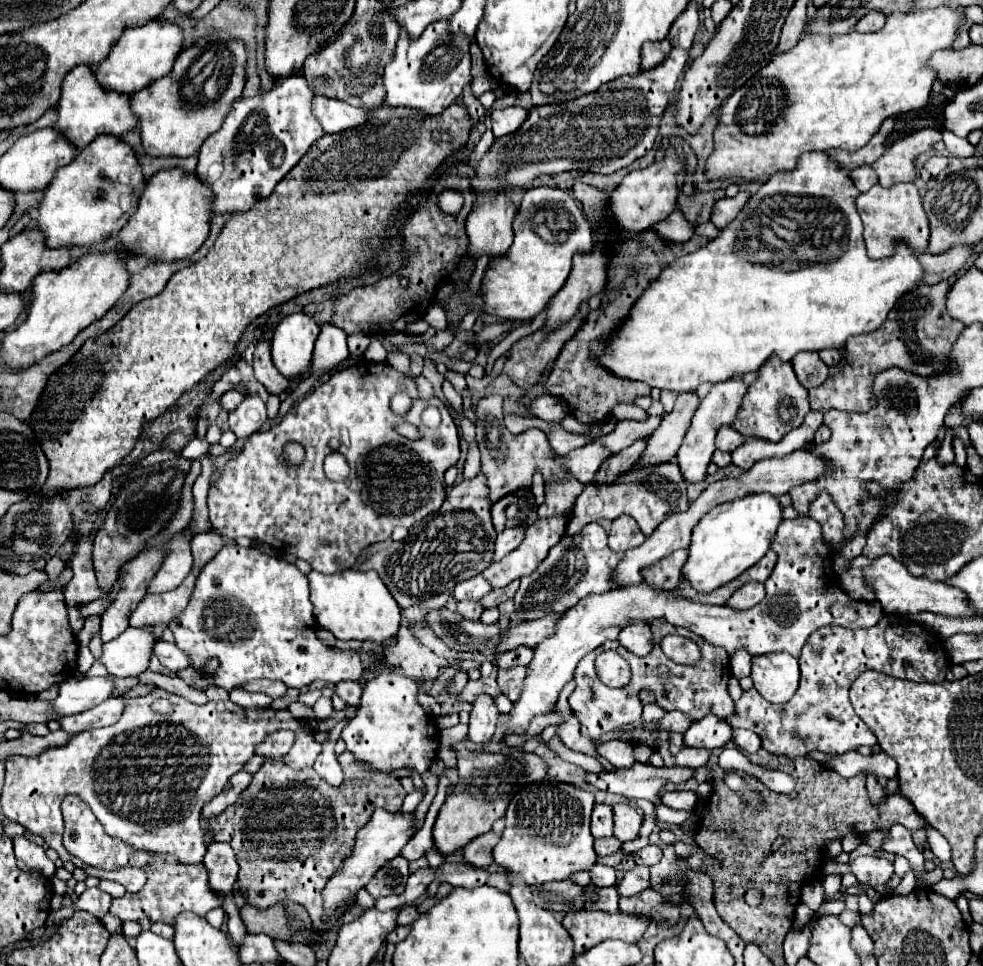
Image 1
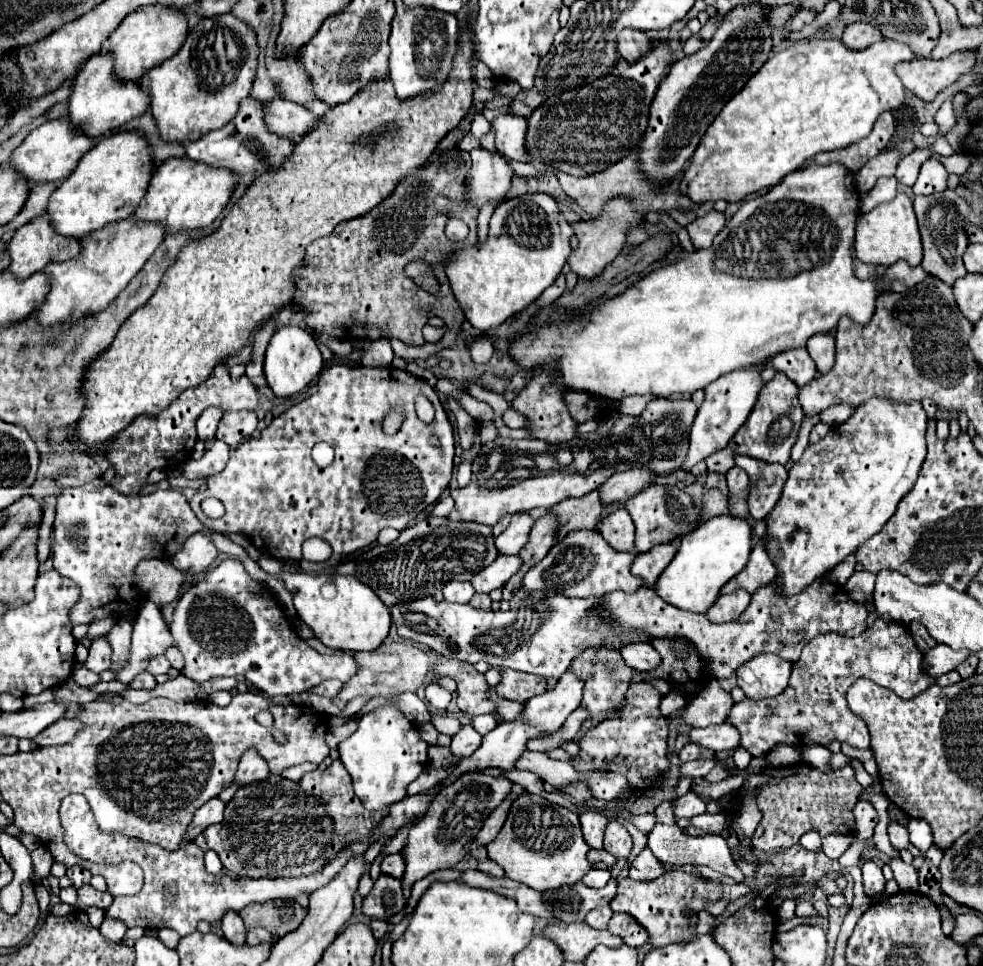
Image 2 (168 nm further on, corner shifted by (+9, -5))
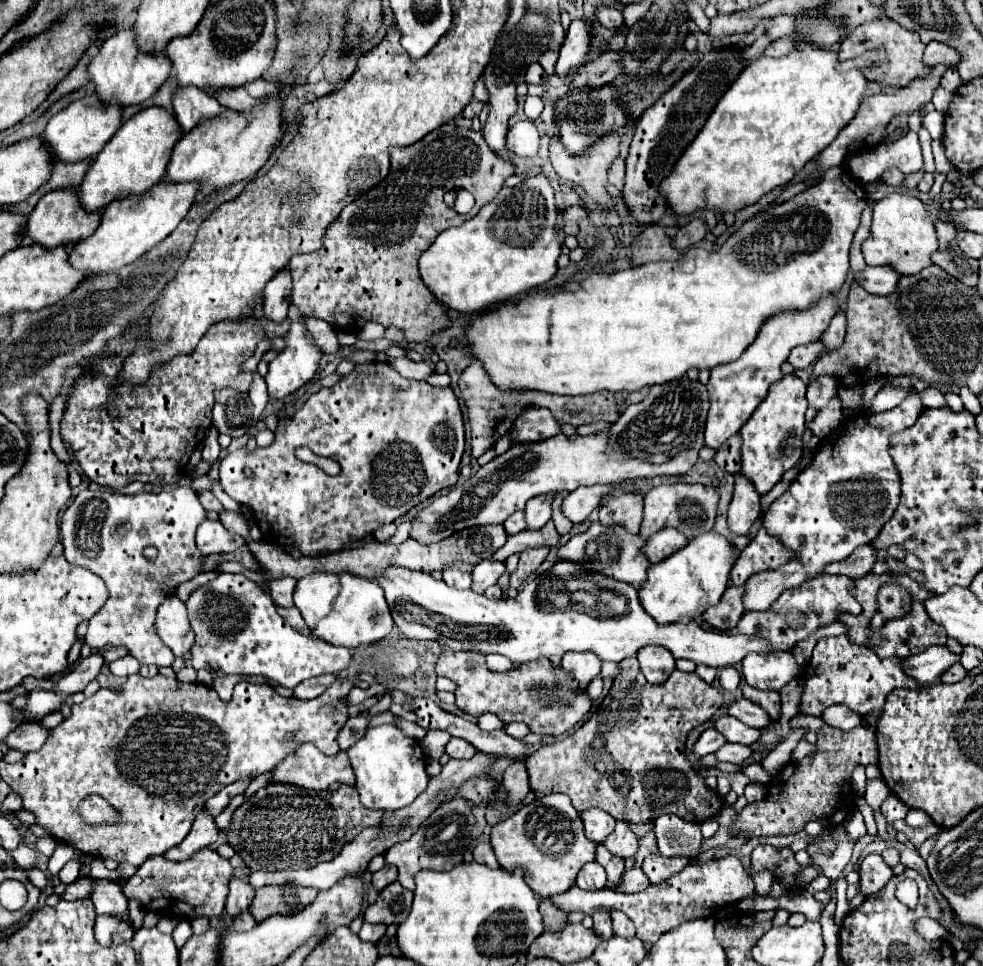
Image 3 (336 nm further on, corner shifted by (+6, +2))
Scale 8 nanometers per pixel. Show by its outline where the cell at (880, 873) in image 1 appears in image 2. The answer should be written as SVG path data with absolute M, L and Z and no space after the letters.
M865 862L861 866L861 870L863 870L863 890L865 890L865 894L871 900L875 900L875 896L881 894L883 886L885 886L885 878L881 874L881 866L875 864L875 862Z

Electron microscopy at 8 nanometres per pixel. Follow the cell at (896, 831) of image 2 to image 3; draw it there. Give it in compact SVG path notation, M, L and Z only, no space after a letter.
M888 795L888 799L882 803L880 811L882 811L882 815L886 817L888 823L894 823L894 821L906 817L908 807L906 807L906 805L896 797L896 795Z

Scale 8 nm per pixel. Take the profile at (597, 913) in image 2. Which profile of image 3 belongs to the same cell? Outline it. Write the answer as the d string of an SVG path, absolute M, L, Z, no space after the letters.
M600 911L600 913L594 913L592 915L594 919L594 931L596 935L600 935L600 939L610 939L614 933L612 933L612 925L610 925L610 913L608 911Z

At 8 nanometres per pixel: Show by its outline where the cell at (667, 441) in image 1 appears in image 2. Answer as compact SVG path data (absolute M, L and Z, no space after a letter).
M629 468L623 474L613 474L603 486L601 486L601 504L609 502L623 502L635 494L639 494L649 482L653 482L657 476L653 470L645 468Z

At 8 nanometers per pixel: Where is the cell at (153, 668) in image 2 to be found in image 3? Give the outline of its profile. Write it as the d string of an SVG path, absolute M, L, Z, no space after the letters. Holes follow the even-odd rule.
M170 487L160 493L140 491L134 495L86 489L74 497L60 521L64 557L72 565L94 571L110 591L104 607L88 621L86 643L90 647L124 647L140 663L172 665L174 653L156 635L154 617L160 603L168 595L174 595L180 583L202 573L206 557L200 555L194 535L204 519L206 511L188 487ZM148 545L158 549L154 561L146 561L142 555Z

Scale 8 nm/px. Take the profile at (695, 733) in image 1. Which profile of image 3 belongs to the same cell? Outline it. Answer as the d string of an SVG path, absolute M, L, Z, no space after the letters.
M720 717L714 725L726 739L728 743L740 743L740 745L752 745L760 739L760 731L758 729L752 729L744 723L740 723L736 717Z

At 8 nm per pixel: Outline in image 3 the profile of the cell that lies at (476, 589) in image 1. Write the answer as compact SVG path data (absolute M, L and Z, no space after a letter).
M446 569L444 571L444 581L450 587L456 587L456 589L470 589L470 585L472 585L470 573L460 571L460 569Z

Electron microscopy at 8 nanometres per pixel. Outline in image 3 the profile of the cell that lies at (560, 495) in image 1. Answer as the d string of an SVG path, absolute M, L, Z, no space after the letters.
M538 547L538 549L522 551L520 563L518 563L516 571L510 575L510 587L518 589L526 581L526 577L530 577L540 567L540 563L546 559L548 551L550 551L548 547Z

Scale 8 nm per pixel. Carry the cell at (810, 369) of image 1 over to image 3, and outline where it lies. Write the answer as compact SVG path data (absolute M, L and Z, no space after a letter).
M820 341L794 347L792 353L790 353L790 357L788 357L788 363L792 363L796 369L806 369L808 365L812 365L812 363L820 357L820 353L822 353L824 349L826 349L826 347L824 347Z

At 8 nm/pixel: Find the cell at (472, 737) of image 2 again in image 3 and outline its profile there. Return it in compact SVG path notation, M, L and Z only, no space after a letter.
M452 737L450 743L446 745L446 753L448 753L452 759L470 759L470 757L476 753L476 749L474 749L468 741L458 739L458 737Z

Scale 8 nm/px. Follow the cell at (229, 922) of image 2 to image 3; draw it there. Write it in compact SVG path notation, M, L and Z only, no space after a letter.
M242 863L236 871L234 871L234 879L230 883L230 893L226 897L226 911L234 917L240 911L250 907L250 901L254 899L254 887L248 883L248 875L252 871Z

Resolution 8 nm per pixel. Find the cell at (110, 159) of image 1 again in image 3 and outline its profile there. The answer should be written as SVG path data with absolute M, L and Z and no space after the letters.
M156 105L138 111L116 131L86 171L86 177L78 187L84 209L98 211L118 197L146 193L166 175L172 149L180 137L180 123L176 123L176 115L172 111Z

